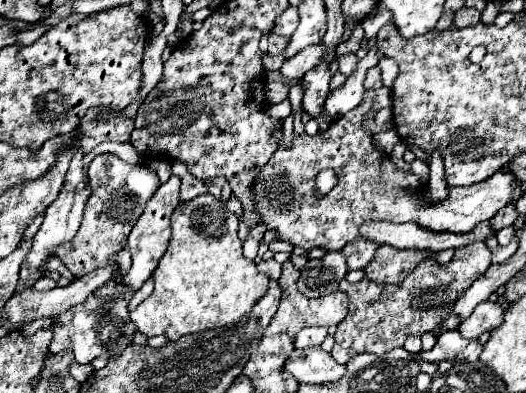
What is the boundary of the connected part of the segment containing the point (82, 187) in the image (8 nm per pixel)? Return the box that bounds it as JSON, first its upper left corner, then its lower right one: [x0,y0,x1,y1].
[17,154,91,292]

